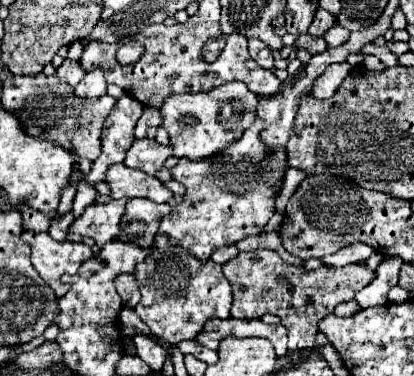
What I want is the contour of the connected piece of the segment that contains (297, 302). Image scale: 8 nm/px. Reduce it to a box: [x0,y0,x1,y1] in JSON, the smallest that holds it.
[224,250,374,350]

